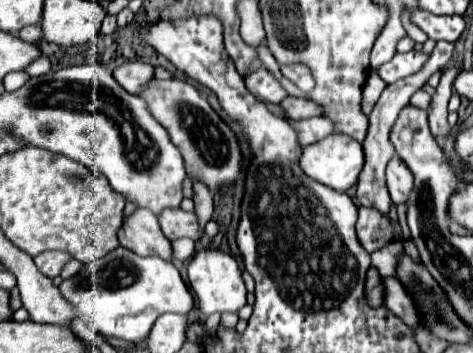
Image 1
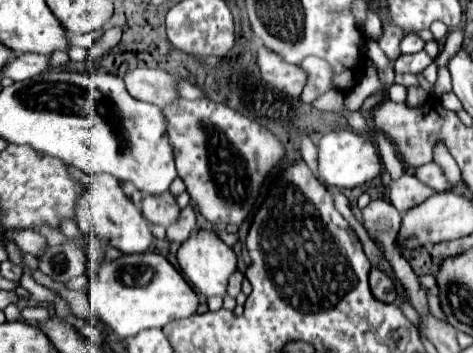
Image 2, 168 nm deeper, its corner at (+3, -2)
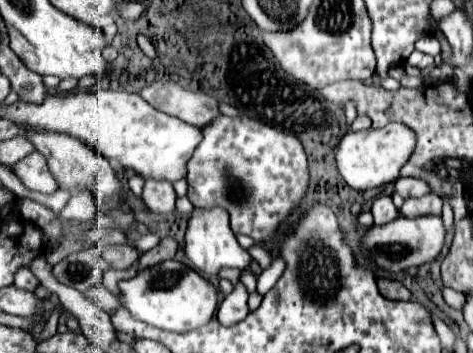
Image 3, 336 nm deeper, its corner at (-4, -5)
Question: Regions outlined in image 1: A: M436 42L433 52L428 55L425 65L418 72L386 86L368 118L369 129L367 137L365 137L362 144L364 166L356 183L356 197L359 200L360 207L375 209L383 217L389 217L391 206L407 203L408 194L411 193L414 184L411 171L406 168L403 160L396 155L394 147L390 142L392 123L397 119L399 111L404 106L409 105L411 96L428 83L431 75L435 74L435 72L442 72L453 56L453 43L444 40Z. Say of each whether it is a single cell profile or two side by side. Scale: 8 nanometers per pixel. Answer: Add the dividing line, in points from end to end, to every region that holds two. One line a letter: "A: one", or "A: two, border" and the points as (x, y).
A: two, border (395, 155), (388, 161), (385, 167), (385, 185), (393, 204)

